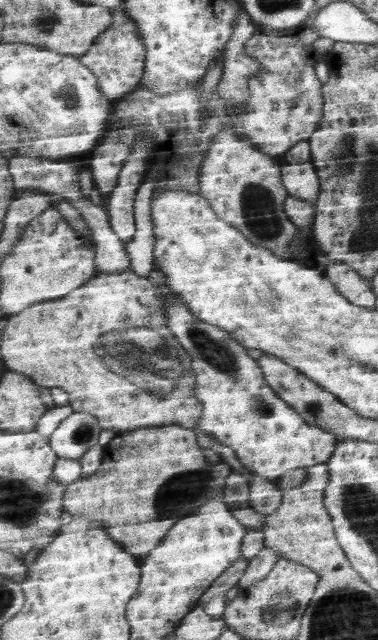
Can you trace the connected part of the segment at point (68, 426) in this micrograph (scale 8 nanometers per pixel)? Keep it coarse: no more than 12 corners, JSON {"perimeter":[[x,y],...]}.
{"perimeter":[[74,412],[52,434],[60,457],[82,459],[99,443],[99,417]]}

